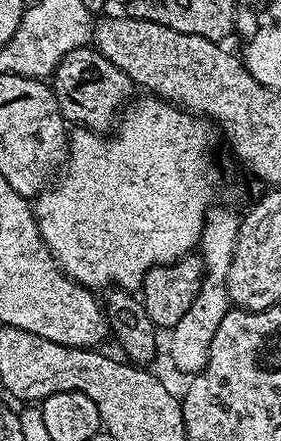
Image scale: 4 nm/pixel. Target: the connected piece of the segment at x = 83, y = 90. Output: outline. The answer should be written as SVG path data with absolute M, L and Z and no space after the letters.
M92 45L66 53L50 77L50 86L65 120L69 124L76 123L72 125L79 125L83 130L97 133L113 130L122 108L134 95L132 79L126 77L118 65L106 61L106 57L102 57L102 53Z

